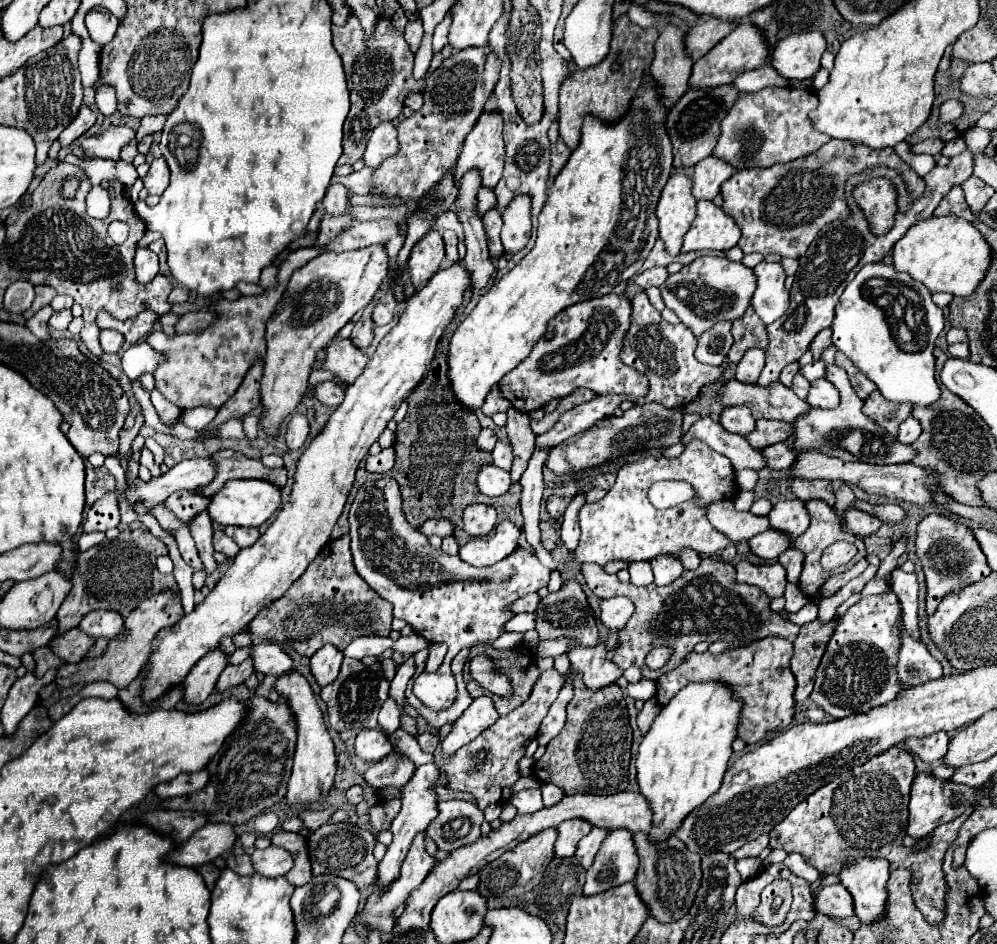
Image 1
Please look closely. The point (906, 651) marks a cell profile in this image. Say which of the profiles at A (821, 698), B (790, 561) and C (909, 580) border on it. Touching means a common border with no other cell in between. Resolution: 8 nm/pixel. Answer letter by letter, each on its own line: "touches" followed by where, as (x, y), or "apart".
A: touches (897, 654)
B: apart
C: touches (909, 630)

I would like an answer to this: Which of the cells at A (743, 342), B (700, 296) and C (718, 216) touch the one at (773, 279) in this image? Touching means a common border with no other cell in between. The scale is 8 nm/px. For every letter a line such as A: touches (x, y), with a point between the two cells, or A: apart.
A: touches (757, 315)
B: touches (755, 286)
C: apart

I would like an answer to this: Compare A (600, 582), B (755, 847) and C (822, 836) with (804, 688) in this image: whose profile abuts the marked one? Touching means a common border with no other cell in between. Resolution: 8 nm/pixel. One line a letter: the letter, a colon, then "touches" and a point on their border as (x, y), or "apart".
A: touches (797, 634)
B: apart
C: apart

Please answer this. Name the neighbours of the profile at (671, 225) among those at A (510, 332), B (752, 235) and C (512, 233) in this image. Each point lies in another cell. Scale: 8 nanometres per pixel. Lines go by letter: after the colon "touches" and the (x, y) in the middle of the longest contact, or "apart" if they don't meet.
A: touches (656, 205)
B: apart
C: apart

